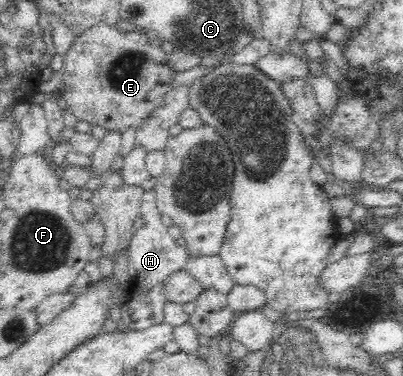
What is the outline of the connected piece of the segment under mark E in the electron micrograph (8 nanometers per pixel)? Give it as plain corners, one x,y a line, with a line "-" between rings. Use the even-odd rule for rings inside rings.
101,22
75,36
70,48
64,56
61,81
64,90
60,97
66,101
66,110
73,113
78,121
121,133
129,127
137,129
171,91
176,71
172,69
168,55
158,43
150,42
148,35
139,30
125,32

